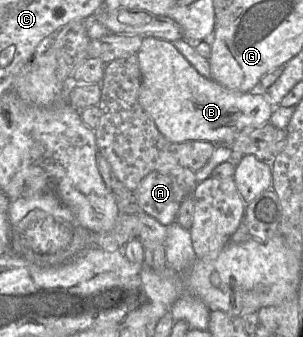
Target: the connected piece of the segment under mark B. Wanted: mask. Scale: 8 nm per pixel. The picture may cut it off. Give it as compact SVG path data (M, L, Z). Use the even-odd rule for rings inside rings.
M143 38L137 56L142 75L139 103L168 141L230 143L241 132L270 122L273 106L263 95L231 90L203 77L170 41Z

